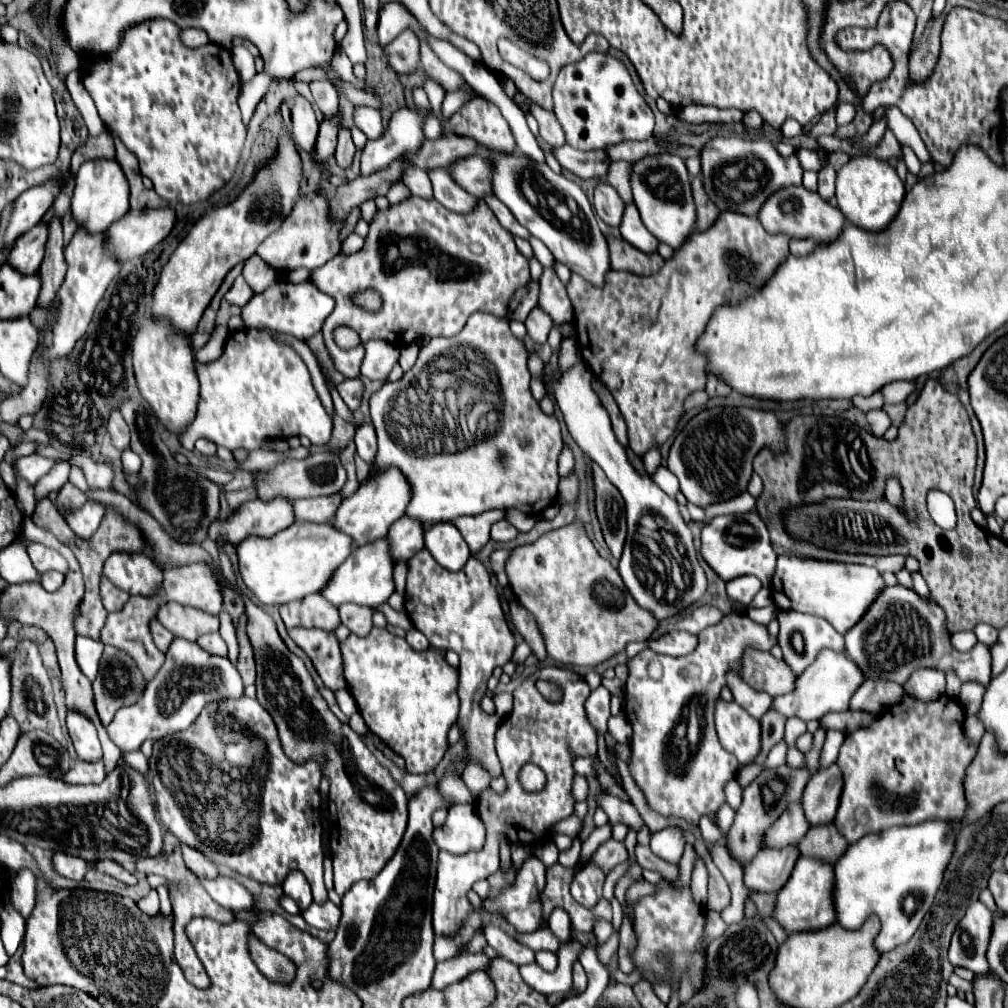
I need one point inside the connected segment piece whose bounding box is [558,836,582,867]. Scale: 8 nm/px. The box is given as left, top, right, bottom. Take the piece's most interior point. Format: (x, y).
(568, 858)

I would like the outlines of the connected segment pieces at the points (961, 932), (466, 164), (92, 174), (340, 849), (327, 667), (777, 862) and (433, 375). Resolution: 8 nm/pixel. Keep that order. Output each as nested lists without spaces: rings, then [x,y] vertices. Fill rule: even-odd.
[[[974,901],[968,909],[962,921],[958,923],[948,959],[954,967],[966,967],[974,973],[986,973],[988,971],[988,961],[986,961],[986,949],[990,941],[990,929],[992,929],[992,913],[990,909]]]
[[[470,155],[456,161],[450,167],[450,173],[456,183],[474,197],[492,193],[492,161],[488,161],[484,155]]]
[[[88,161],[80,167],[76,173],[76,187],[72,195],[72,217],[82,227],[88,229],[88,233],[102,233],[108,229],[110,223],[118,221],[128,211],[128,181],[116,161]]]
[[[246,595],[242,599],[246,601],[248,637],[256,655],[258,701],[274,719],[284,753],[296,763],[304,763],[314,755],[326,757],[322,775],[330,781],[328,809],[334,823],[330,841],[334,889],[342,897],[356,881],[376,877],[398,849],[408,821],[408,797],[390,771],[378,763],[364,739],[330,711],[304,661],[278,635],[274,619]]]
[[[304,627],[290,629],[288,633],[296,641],[296,645],[302,647],[306,655],[312,659],[326,687],[330,687],[332,691],[346,689],[340,641],[336,639],[336,635],[326,633],[322,629],[304,629]]]
[[[794,845],[764,849],[744,867],[744,885],[750,893],[776,893],[788,881],[800,853]]]
[[[474,313],[456,337],[432,339],[426,347],[422,347],[416,365],[410,371],[406,371],[400,381],[394,381],[394,383],[386,381],[384,387],[372,395],[370,415],[372,415],[372,423],[376,427],[376,435],[378,435],[378,451],[376,451],[370,475],[380,473],[380,471],[390,469],[390,467],[396,467],[404,473],[408,485],[412,487],[412,497],[410,497],[410,503],[406,509],[406,517],[412,517],[414,521],[420,521],[422,525],[430,527],[438,521],[454,521],[462,515],[478,515],[478,513],[488,511],[488,509],[514,507],[526,515],[538,515],[546,507],[554,505],[554,501],[558,497],[558,457],[562,451],[560,423],[558,423],[556,415],[546,415],[540,409],[538,401],[532,397],[532,393],[530,393],[530,371],[526,367],[526,359],[528,359],[528,351],[526,351],[524,343],[510,333],[508,321],[492,317],[490,313]],[[500,453],[506,455],[504,461],[498,457]]]

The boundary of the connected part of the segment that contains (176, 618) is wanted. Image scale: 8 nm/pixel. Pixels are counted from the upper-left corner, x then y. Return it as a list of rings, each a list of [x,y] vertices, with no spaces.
[[[178,603],[162,605],[158,611],[158,621],[176,637],[184,637],[188,641],[196,641],[200,635],[214,633],[220,629],[220,619],[216,615]]]

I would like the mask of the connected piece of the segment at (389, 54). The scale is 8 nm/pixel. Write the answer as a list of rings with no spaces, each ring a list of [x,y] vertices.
[[[406,29],[402,31],[388,49],[384,49],[386,63],[398,73],[410,73],[420,67],[420,43],[416,35]]]

